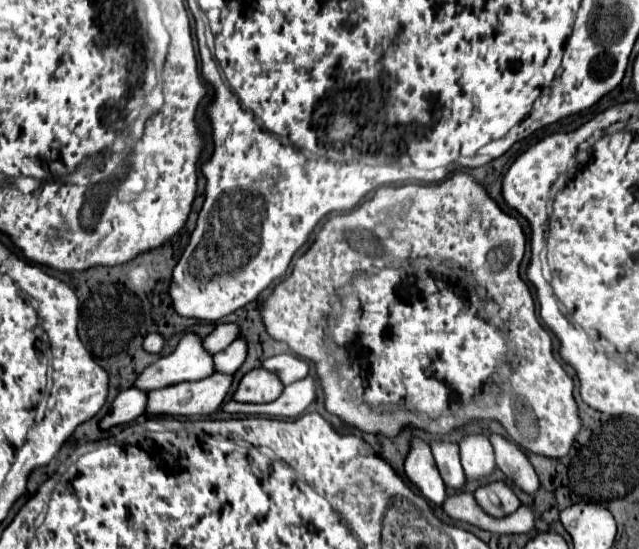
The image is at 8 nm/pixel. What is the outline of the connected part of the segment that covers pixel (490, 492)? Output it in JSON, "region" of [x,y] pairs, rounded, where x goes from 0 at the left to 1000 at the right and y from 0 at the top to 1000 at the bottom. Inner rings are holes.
{"region":[[[772,876],[772,880],[753,883],[743,894],[743,909],[772,942],[787,942],[793,934],[803,934],[815,920],[809,902],[790,876]]]}

